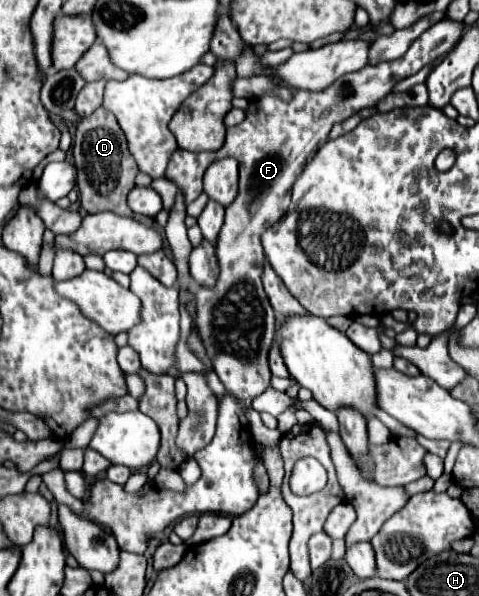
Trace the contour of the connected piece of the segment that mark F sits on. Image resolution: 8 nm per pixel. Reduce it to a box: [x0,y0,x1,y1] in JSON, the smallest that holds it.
[41,19,461,555]

